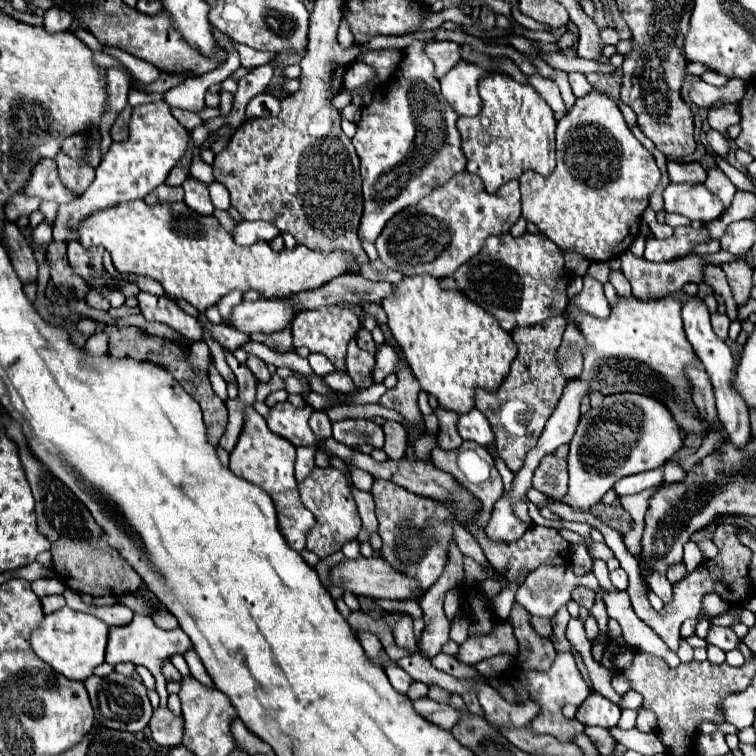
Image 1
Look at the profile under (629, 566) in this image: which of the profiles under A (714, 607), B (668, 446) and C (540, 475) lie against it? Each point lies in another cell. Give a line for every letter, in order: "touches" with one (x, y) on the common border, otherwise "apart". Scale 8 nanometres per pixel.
A: touches (718, 596)
B: touches (572, 507)
C: touches (544, 494)

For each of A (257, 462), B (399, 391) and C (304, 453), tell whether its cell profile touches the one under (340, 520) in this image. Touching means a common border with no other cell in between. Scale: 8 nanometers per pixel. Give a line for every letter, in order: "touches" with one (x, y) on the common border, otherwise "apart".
A: touches (306, 509)
B: apart
C: touches (307, 475)

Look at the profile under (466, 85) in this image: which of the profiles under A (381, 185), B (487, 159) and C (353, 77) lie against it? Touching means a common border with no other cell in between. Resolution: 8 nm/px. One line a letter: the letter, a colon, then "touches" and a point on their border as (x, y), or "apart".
A: touches (446, 100)
B: touches (479, 95)
C: apart

